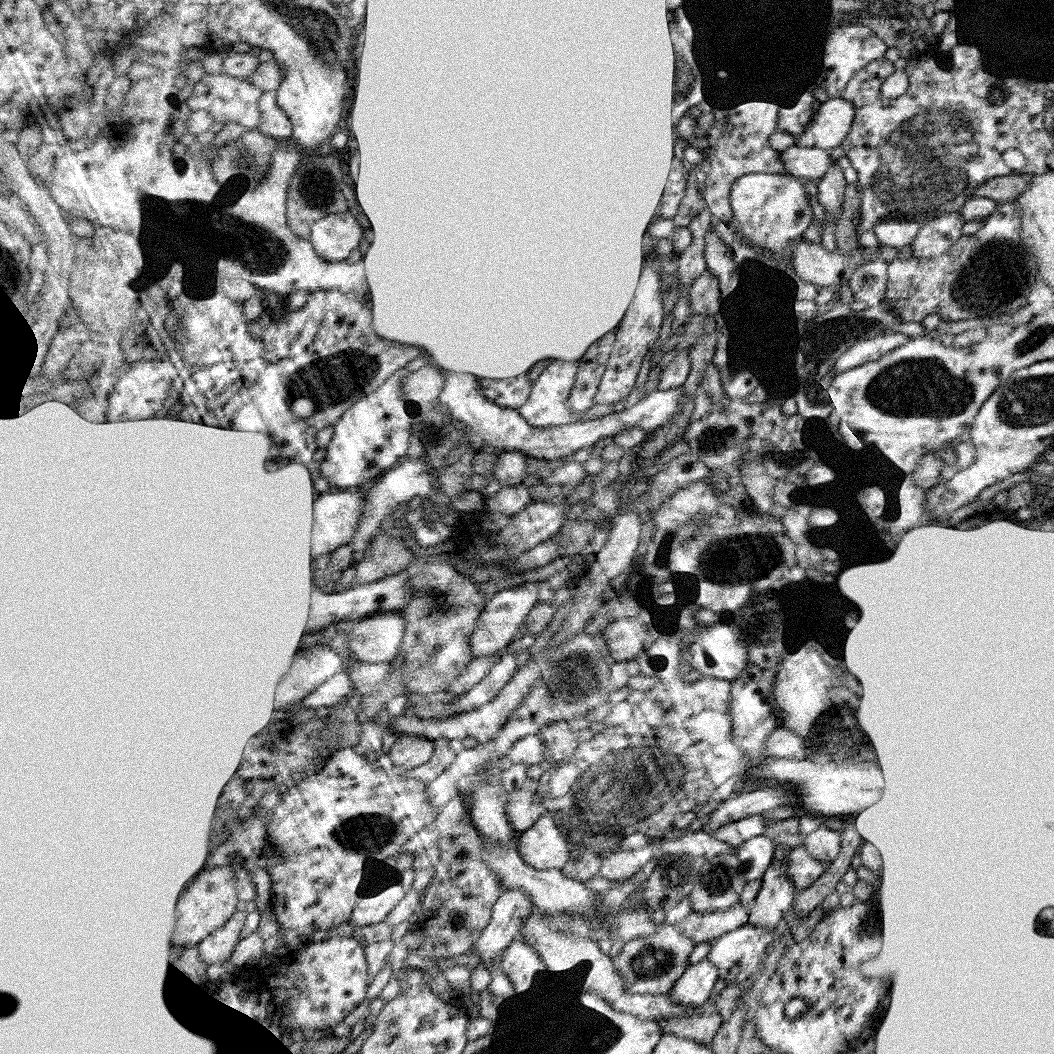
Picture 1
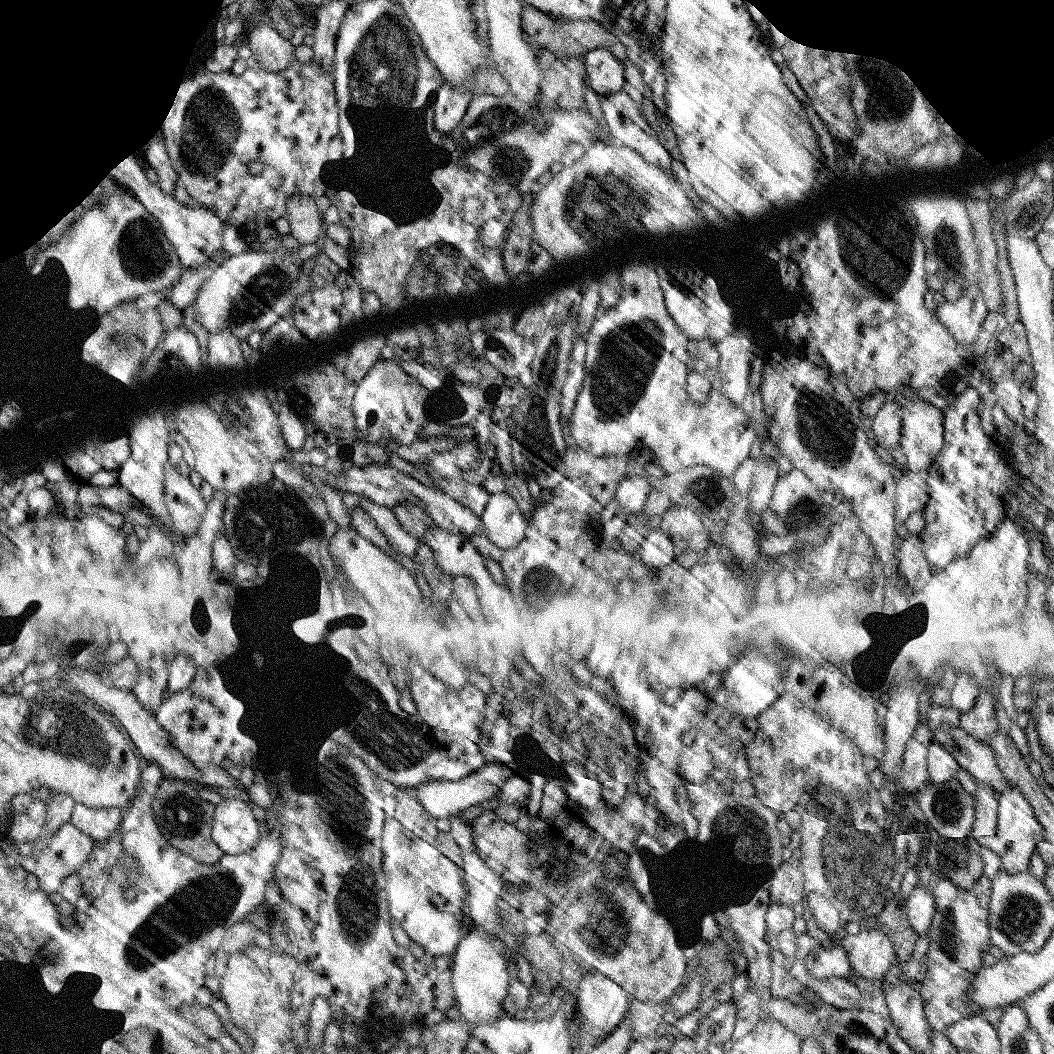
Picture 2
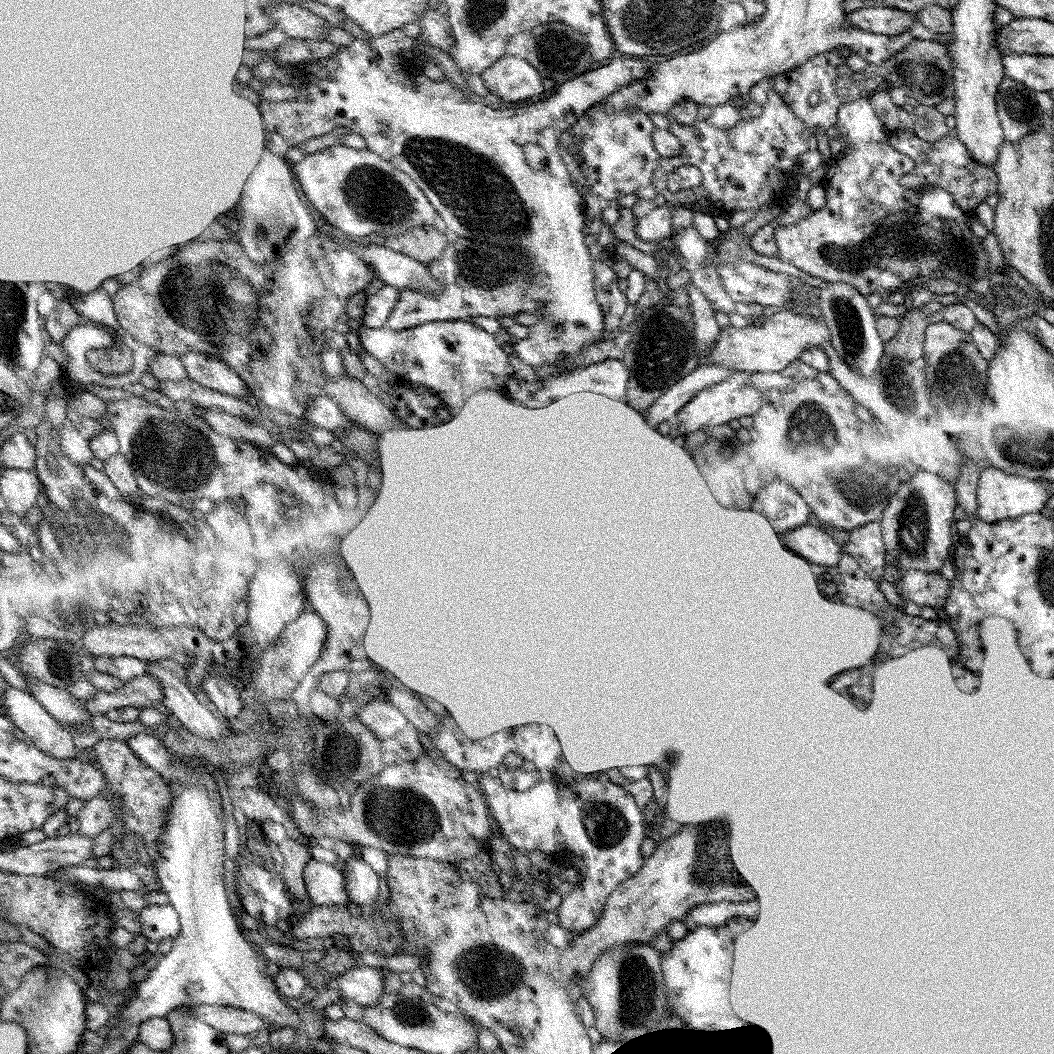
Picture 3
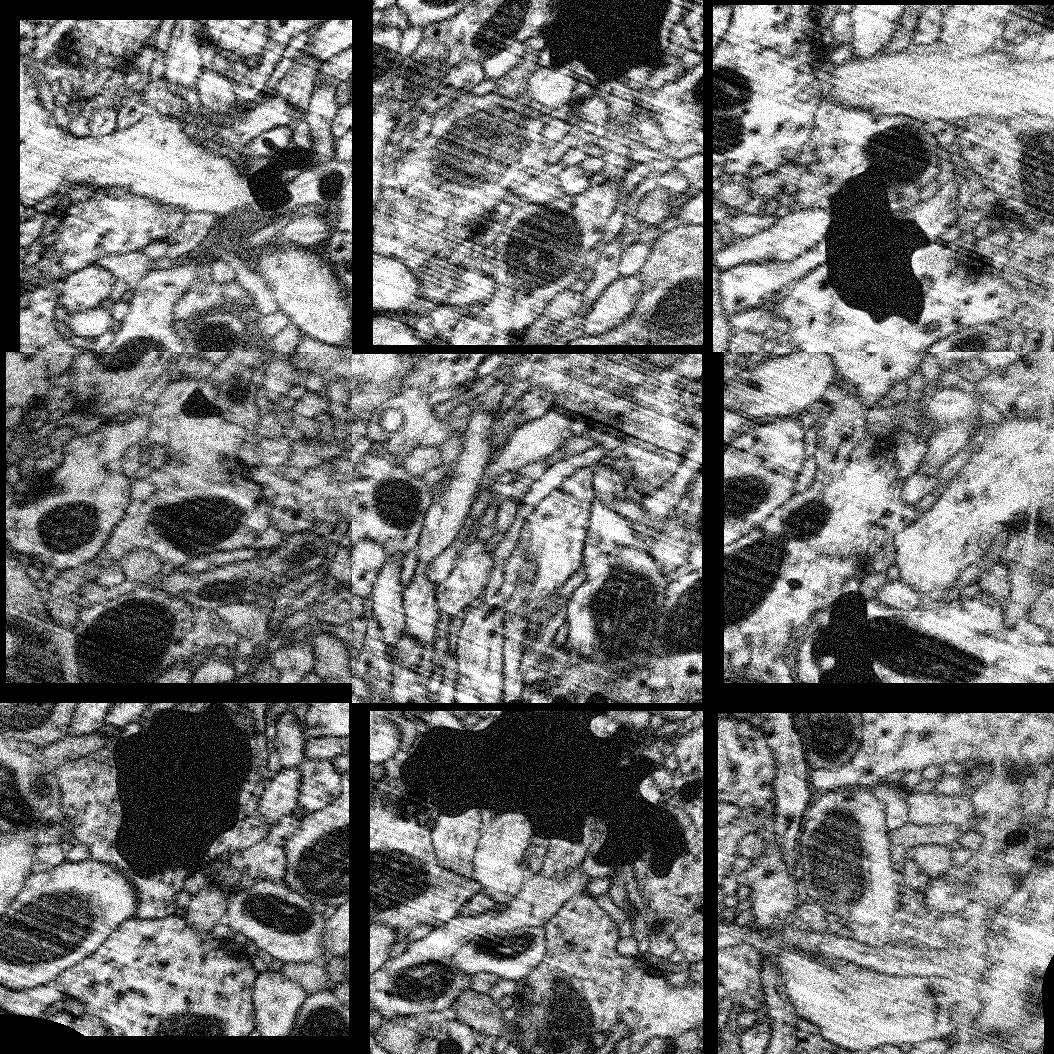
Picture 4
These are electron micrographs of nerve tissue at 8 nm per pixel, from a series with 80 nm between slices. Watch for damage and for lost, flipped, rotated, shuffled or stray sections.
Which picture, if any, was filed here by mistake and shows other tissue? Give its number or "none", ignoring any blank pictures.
none

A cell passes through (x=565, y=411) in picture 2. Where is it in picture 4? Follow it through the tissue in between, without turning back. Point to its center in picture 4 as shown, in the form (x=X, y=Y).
(x=212, y=560)

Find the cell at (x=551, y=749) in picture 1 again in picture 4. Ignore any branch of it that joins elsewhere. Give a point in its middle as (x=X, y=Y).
(x=545, y=188)

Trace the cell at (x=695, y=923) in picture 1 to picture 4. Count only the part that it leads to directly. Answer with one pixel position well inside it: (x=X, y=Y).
(x=339, y=69)

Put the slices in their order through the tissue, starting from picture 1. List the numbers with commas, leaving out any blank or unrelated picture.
1, 2, 4, 3

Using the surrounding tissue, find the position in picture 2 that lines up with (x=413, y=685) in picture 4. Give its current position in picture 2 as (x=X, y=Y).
(x=385, y=490)

